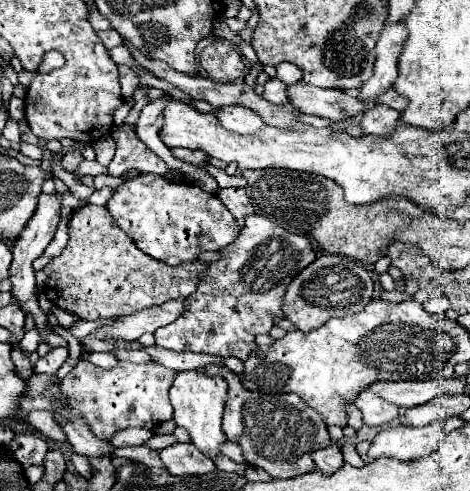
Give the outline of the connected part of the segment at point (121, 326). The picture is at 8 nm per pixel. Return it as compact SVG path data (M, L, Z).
M181 298L181 300L169 300L157 308L145 308L131 316L119 318L113 326L99 328L97 332L93 332L93 336L99 340L105 340L109 336L121 338L121 340L137 340L141 334L155 332L157 328L167 326L173 320L177 320L177 316L181 316L185 312L185 304L187 304L187 300Z

